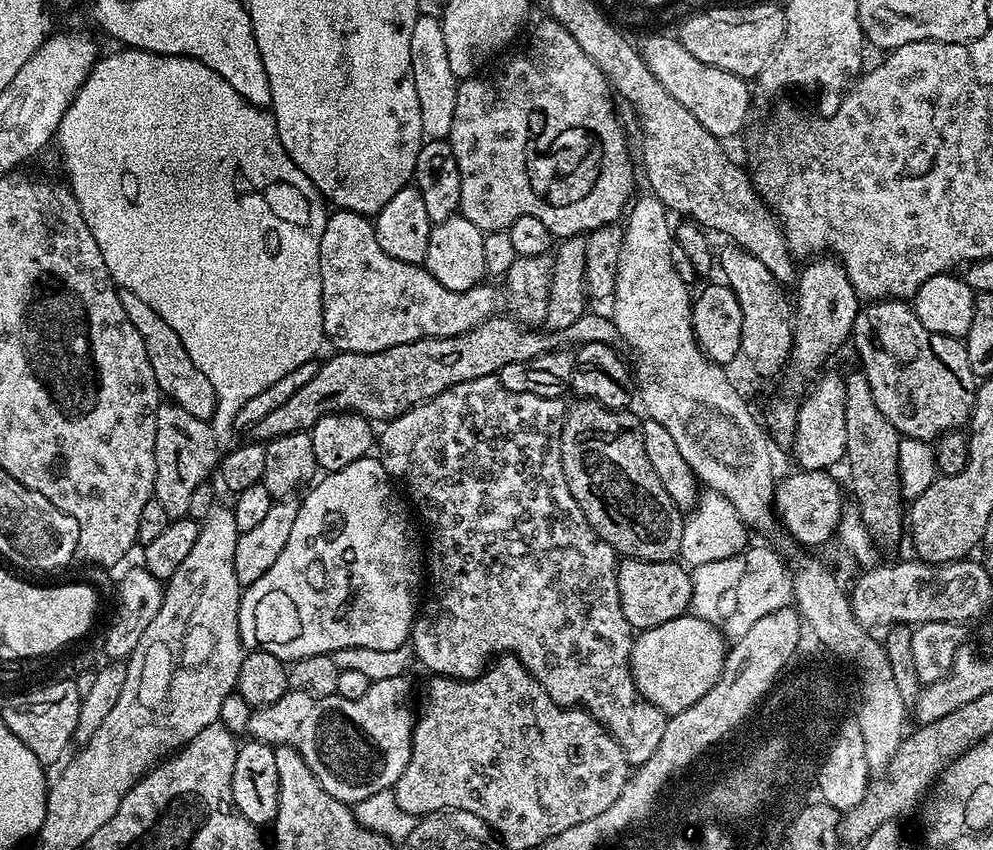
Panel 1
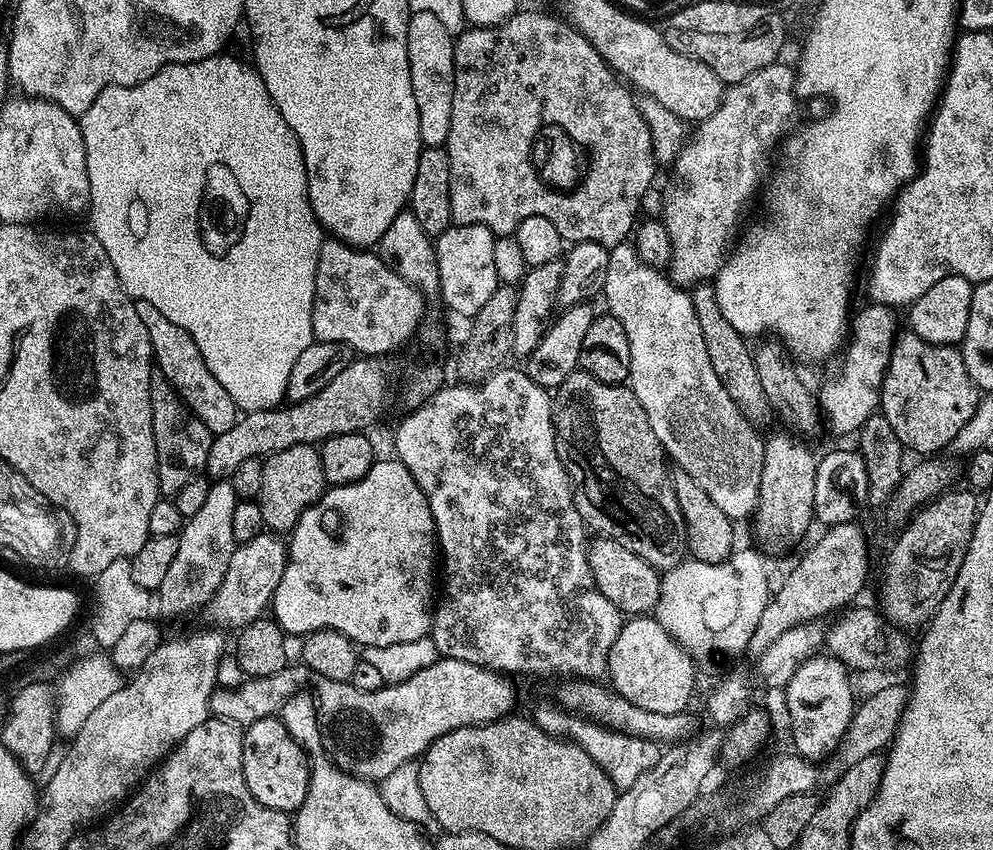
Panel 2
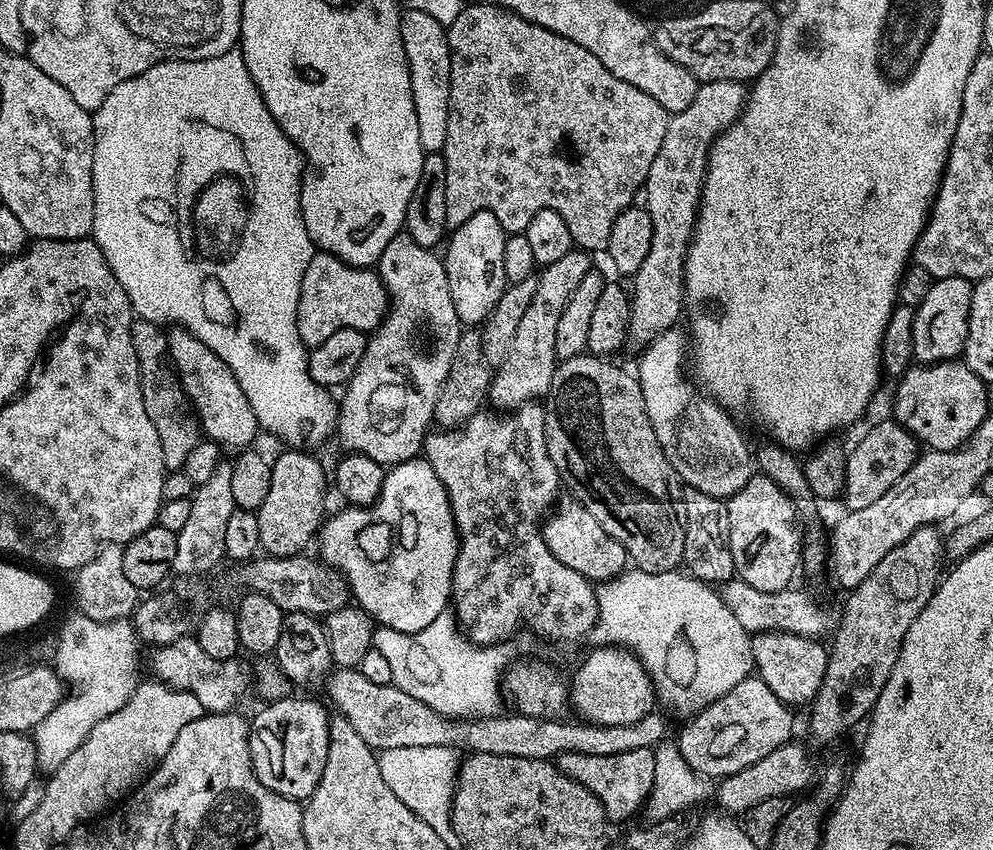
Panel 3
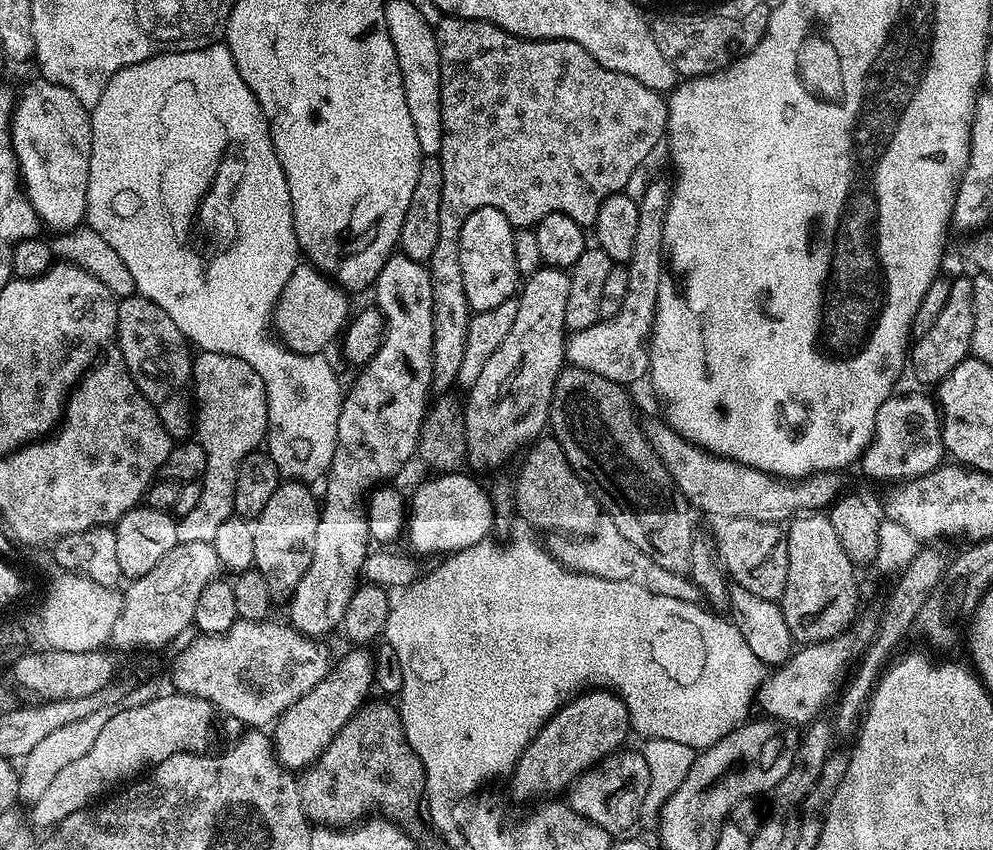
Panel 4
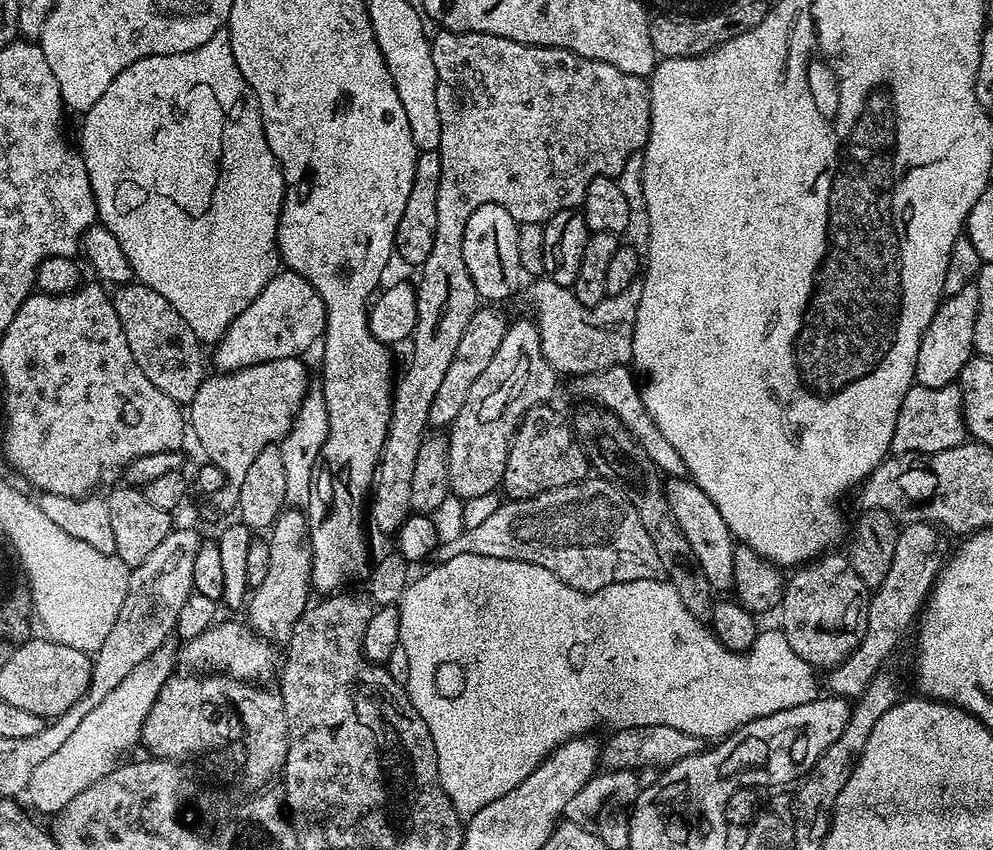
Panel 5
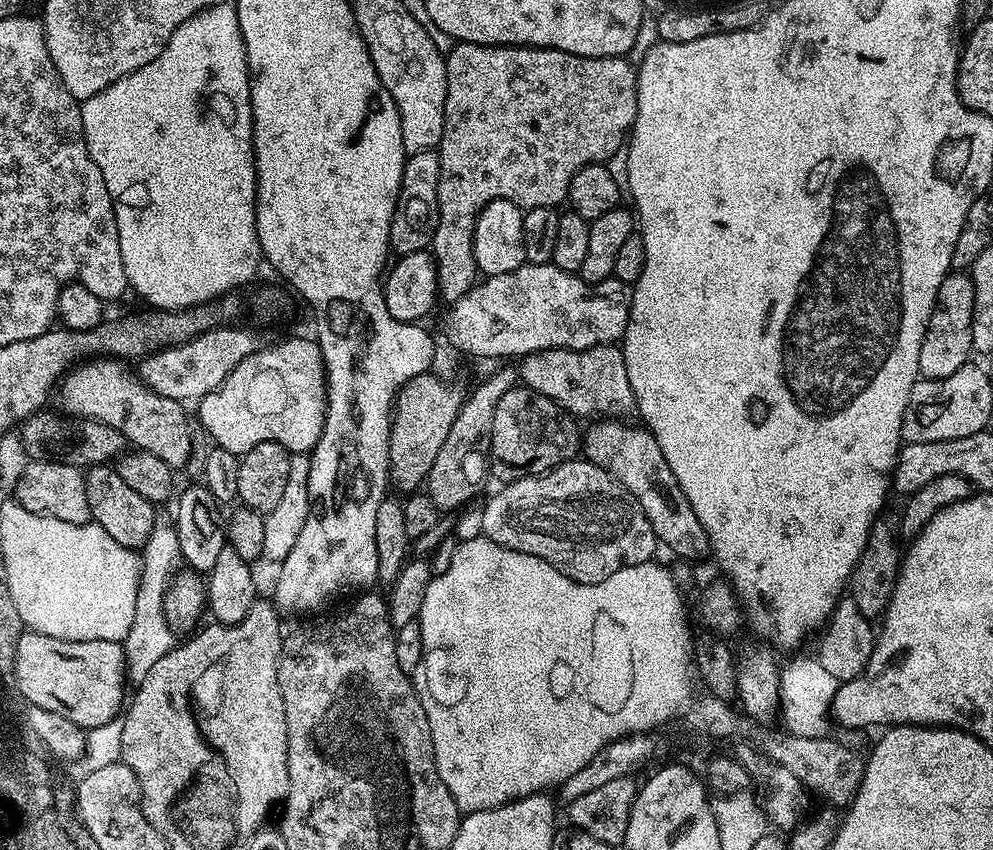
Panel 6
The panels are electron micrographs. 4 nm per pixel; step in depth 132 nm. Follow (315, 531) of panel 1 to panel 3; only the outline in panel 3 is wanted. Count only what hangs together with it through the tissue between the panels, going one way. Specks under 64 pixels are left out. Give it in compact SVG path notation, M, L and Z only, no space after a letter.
M417 458L389 467L374 503L366 508L344 506L341 509L337 516L329 515L320 525L318 556L344 577L360 611L371 616L379 627L399 632L425 631L434 618L445 615L447 608L444 607L449 607L452 599L452 575L460 549L460 536L456 533L446 486L442 486L430 462Z

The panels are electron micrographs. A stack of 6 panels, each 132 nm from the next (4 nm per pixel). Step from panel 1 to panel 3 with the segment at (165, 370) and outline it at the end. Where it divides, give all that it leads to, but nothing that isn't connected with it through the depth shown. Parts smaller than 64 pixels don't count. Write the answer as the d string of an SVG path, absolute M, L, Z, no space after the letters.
M172 326L167 329L168 359L174 362L174 371L180 381L180 387L188 395L196 414L200 418L203 435L219 444L221 449L236 448L244 450L258 433L256 415L250 410L250 402L246 394L242 394L242 386L234 378L234 374L214 350L194 338L185 328Z

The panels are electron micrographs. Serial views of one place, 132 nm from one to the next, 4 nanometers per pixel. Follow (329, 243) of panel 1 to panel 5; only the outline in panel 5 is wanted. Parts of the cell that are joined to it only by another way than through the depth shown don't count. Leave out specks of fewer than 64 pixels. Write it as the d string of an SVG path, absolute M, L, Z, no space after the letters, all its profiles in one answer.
M287 270L277 271L270 277L266 286L230 322L230 326L215 341L213 352L210 352L210 364L217 373L237 372L250 366L258 366L262 362L274 362L282 358L300 358L307 348L317 347L324 335L326 326L326 306L322 298L318 298L318 290L302 278L302 274Z

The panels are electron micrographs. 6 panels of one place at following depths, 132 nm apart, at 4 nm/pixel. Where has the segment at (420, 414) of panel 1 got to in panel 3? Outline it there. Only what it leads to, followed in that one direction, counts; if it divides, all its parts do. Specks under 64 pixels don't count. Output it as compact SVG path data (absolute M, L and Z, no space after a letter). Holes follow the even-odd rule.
M543 403L524 404L503 414L481 410L460 428L429 431L424 437L422 456L430 462L442 486L446 486L456 533L460 536L451 603L454 608L456 604L454 615L464 635L481 646L503 644L511 641L512 632L518 631L520 624L525 624L530 631L552 640L591 637L600 618L593 581L578 574L578 570L570 570L570 566L562 566L544 541L542 521L555 505L562 481L546 450ZM652 748L629 750L626 753L610 754L609 757L570 752L557 756L554 763L558 770L562 770L562 774L582 782L582 786L586 786L586 790L590 790L590 794L602 802L609 821L616 822L630 819L649 801L654 786L654 756Z

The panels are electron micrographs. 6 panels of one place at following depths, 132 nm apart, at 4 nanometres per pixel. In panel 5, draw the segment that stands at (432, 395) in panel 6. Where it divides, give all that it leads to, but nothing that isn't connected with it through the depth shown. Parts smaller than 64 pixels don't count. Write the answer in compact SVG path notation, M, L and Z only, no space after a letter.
M480 306L470 318L462 339L458 342L458 350L454 353L454 362L450 362L446 370L444 381L442 381L438 394L434 396L434 403L430 406L429 425L436 430L447 429L458 418L466 397L470 394L474 382L486 371L486 365L494 358L494 350L502 346L502 338L506 338L509 317L504 317L496 306Z

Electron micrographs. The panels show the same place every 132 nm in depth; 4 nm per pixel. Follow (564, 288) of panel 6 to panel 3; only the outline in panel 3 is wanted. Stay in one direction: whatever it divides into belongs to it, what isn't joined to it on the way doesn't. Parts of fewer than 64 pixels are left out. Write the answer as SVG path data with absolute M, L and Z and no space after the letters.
M706 80L697 87L694 102L686 110L675 113L666 126L666 138L662 138L662 150L654 157L650 174L642 189L642 204L650 214L653 223L654 238L650 238L650 254L646 254L642 267L630 280L630 299L632 301L632 323L634 336L647 342L660 332L677 327L676 319L681 319L685 311L684 302L684 263L688 252L688 243L692 240L692 231L696 229L696 213L700 210L700 192L704 189L704 172L708 169L708 152L712 143L724 129L729 128L744 110L746 88L738 80Z

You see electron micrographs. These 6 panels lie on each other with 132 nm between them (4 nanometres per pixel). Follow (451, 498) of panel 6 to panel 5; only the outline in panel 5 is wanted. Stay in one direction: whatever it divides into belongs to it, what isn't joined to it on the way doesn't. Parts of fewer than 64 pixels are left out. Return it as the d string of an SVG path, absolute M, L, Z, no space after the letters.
M513 319L506 330L506 338L502 338L502 346L494 350L494 358L486 365L486 371L475 380L462 411L447 429L448 487L451 495L467 502L488 492L496 492L503 485L506 458L512 445L511 436L516 433L516 428L530 409L539 404L547 404L553 399L551 396L556 392L556 380L558 373L542 354L540 331L536 328L535 319Z

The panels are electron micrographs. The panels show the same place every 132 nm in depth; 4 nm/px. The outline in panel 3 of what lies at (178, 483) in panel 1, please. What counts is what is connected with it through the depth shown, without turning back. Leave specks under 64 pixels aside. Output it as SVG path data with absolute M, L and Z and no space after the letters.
M139 318L132 321L134 354L140 367L142 402L146 402L146 415L158 430L158 442L162 442L162 462L165 469L183 469L186 457L202 439L200 418L188 395L180 387L173 361L168 359L168 334L161 325Z

